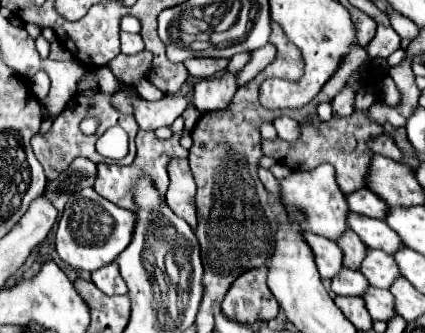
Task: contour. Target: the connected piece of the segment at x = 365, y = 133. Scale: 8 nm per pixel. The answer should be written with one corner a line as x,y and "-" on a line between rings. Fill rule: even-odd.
355,111
349,117
333,117
331,121
323,125
321,125
321,119
313,115
313,119
301,121
299,127
301,127
301,135
293,143
287,143
279,137
263,139
263,155
273,157
275,161
295,171
309,171
309,169
319,167
321,163
331,163
335,167
337,185
341,185
343,193
351,193
365,187
365,175
367,175
367,167
373,155
367,149
367,139
383,133
383,127
371,121
367,111

